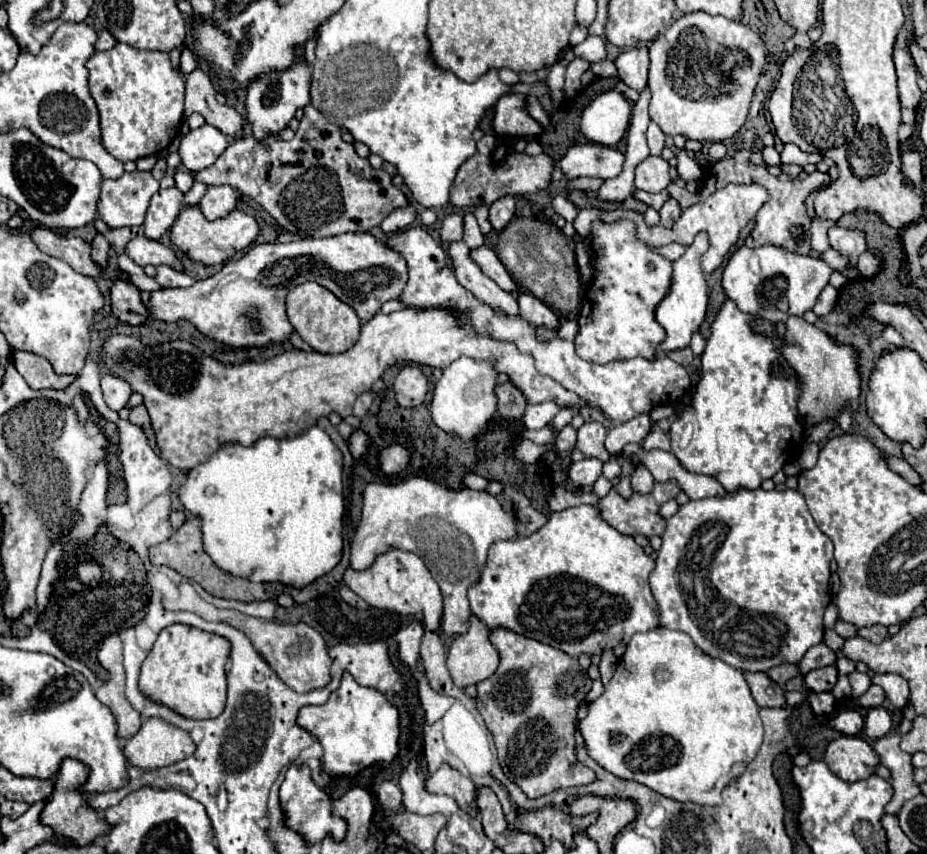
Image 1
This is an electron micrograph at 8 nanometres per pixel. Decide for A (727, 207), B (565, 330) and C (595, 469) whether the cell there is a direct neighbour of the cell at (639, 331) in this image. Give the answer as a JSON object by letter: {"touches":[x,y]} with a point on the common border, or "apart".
{"A":{"touches":[614,223]},"B":{"touches":[578,330]},"C":"apart"}

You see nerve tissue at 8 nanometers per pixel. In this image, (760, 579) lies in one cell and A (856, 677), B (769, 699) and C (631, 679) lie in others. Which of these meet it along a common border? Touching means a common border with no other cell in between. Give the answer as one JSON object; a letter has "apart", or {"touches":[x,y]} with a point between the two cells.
{"A":"apart","B":{"touches":[755,671]},"C":{"touches":[701,648]}}

